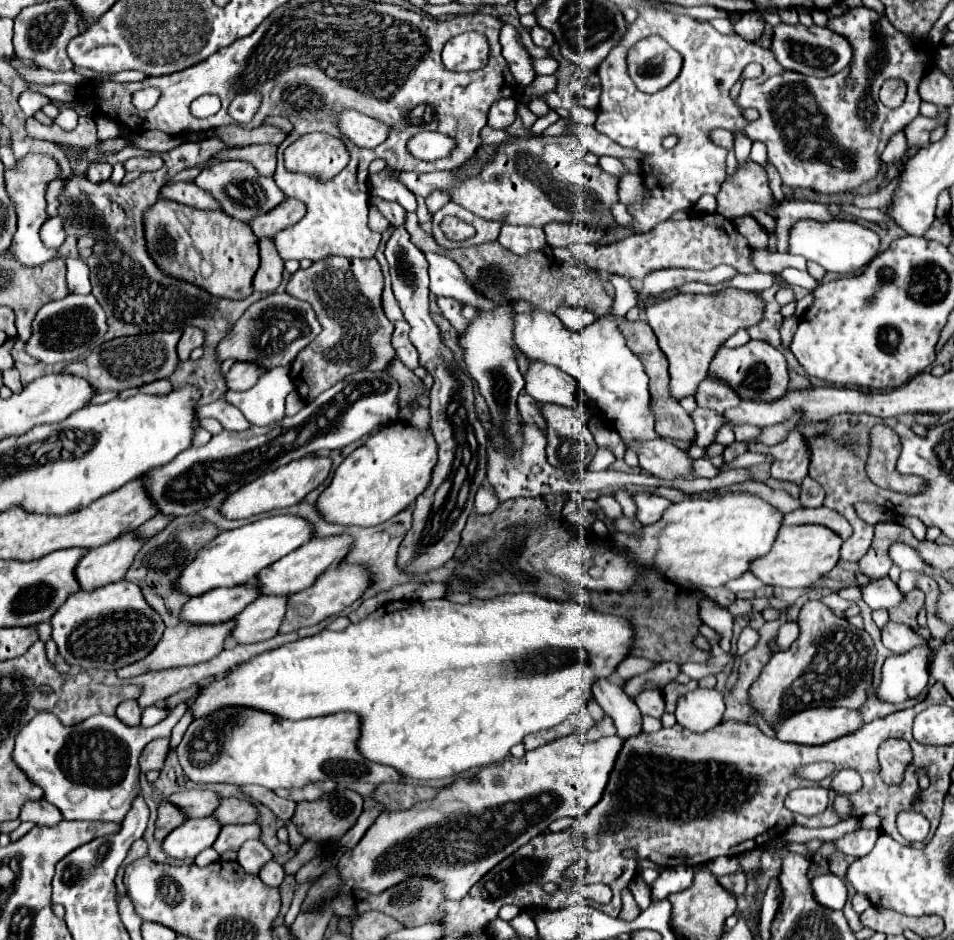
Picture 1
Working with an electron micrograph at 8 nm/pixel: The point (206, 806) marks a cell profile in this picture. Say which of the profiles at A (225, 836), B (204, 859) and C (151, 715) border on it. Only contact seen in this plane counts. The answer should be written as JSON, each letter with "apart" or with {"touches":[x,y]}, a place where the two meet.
{"A":"apart","B":"apart","C":"apart"}

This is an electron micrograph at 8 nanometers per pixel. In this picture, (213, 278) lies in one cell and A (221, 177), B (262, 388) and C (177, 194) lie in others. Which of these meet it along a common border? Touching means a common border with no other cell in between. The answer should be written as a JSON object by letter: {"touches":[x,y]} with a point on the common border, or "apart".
{"A":{"touches":[233,217]},"B":"apart","C":{"touches":[189,205]}}

